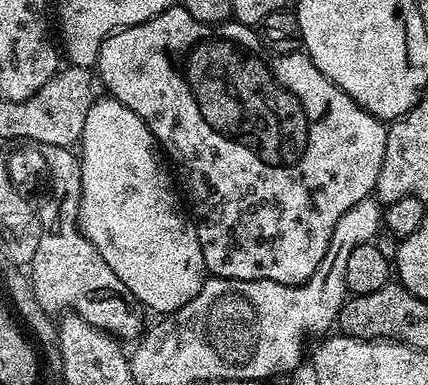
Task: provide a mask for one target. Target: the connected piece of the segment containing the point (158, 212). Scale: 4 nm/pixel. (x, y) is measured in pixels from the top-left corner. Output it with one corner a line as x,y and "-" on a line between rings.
104,95
101,101
100,98
93,100
90,111
86,111
86,127
78,142
78,156
82,175
78,224
86,240
95,247
98,255
102,255
102,259
106,259
106,263
110,263
110,271
114,271
114,275
130,287
141,305
151,312
153,309
160,313
156,315
171,315
190,303
190,299
202,291
206,276
202,247
198,243
195,224
178,196
177,186
174,181
172,186
167,171
160,166
158,142
148,124
134,115
130,107
118,103
110,95

